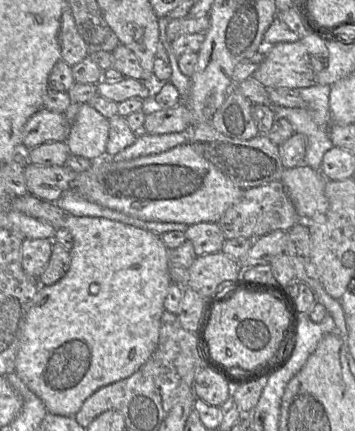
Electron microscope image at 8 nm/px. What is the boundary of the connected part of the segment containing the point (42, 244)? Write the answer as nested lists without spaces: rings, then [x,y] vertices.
[[[45,238],[23,239],[21,265],[30,278],[38,281],[50,260],[53,241]]]

